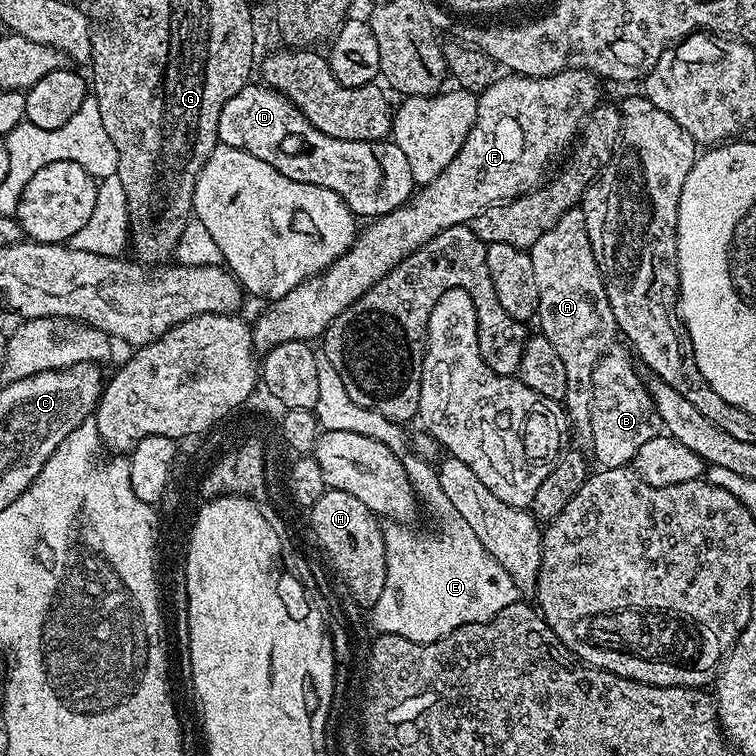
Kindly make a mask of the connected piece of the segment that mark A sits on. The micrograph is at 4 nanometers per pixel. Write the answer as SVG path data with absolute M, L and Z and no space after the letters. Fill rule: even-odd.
M583 207L572 208L530 249L534 262L534 278L538 282L538 321L539 331L558 350L562 363L566 366L566 394L563 398L564 414L568 417L570 436L576 439L575 447L588 450L592 447L592 399L594 398L594 370L604 353L613 347L618 340L618 329L614 310L610 310L610 298L606 294L604 279L600 267L590 246L590 234L586 234L586 218Z

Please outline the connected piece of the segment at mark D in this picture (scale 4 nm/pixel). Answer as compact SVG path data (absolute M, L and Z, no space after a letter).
M250 82L242 90L238 90L234 98L224 103L222 114L218 118L218 134L219 143L246 150L246 154L254 154L254 158L262 158L262 162L274 166L274 170L286 174L286 178L294 178L294 182L306 182L322 186L326 190L334 190L334 194L338 194L342 202L346 202L352 215L357 218L384 216L395 208L405 207L414 195L410 165L396 144L388 142L381 146L366 140L330 138L330 134L322 134L322 130L315 128L287 96L260 82Z

